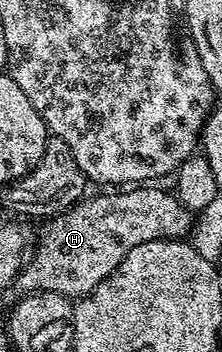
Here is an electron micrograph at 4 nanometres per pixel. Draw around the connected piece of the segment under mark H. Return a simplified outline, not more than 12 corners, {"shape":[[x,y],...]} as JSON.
{"shape":[[129,187],[48,218],[16,288],[80,299],[194,210]]}

